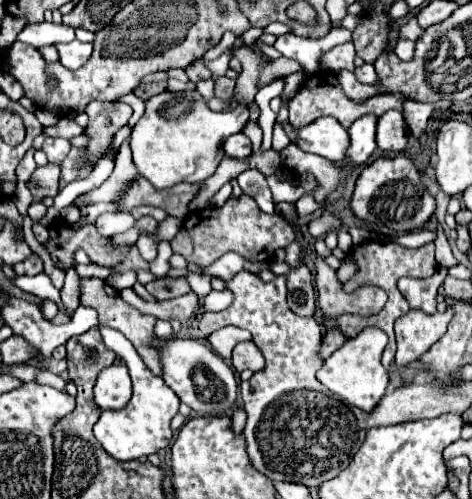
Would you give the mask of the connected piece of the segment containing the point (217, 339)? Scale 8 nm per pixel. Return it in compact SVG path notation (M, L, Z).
M222 328L218 332L214 332L208 342L212 346L212 350L226 362L230 364L230 354L232 354L232 348L242 342L242 340L250 340L252 336L246 332L246 330L240 330L240 328Z

